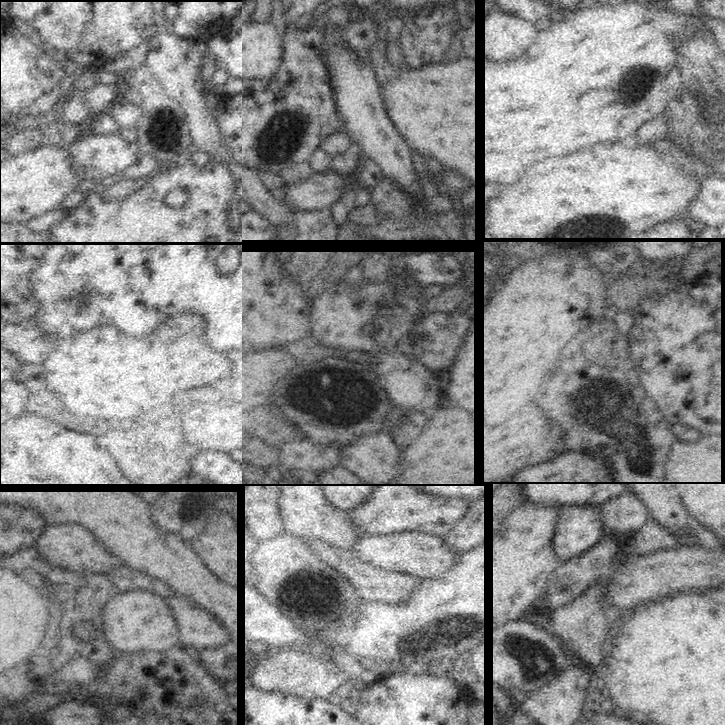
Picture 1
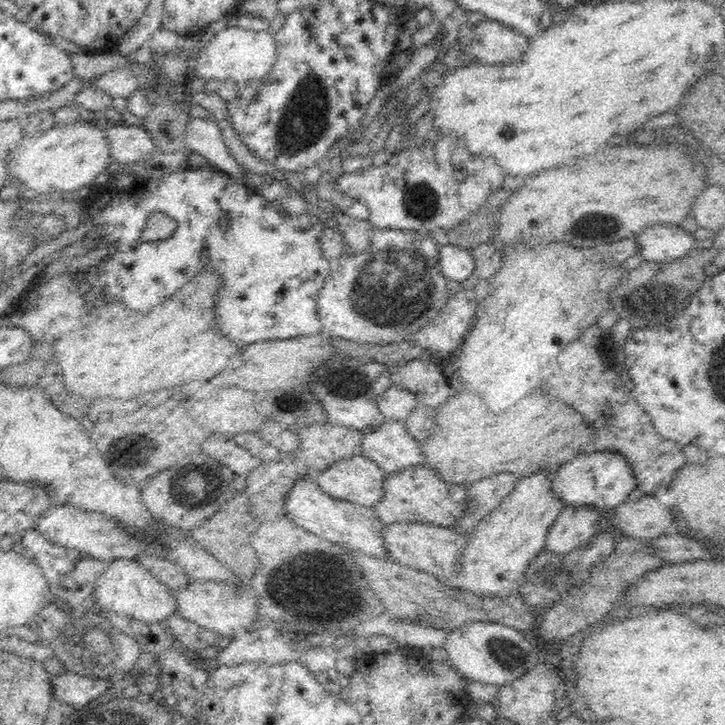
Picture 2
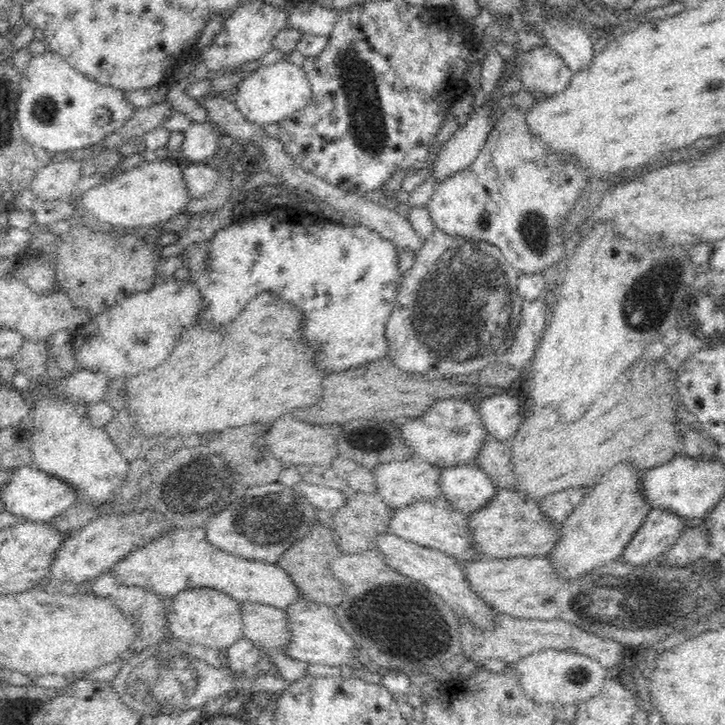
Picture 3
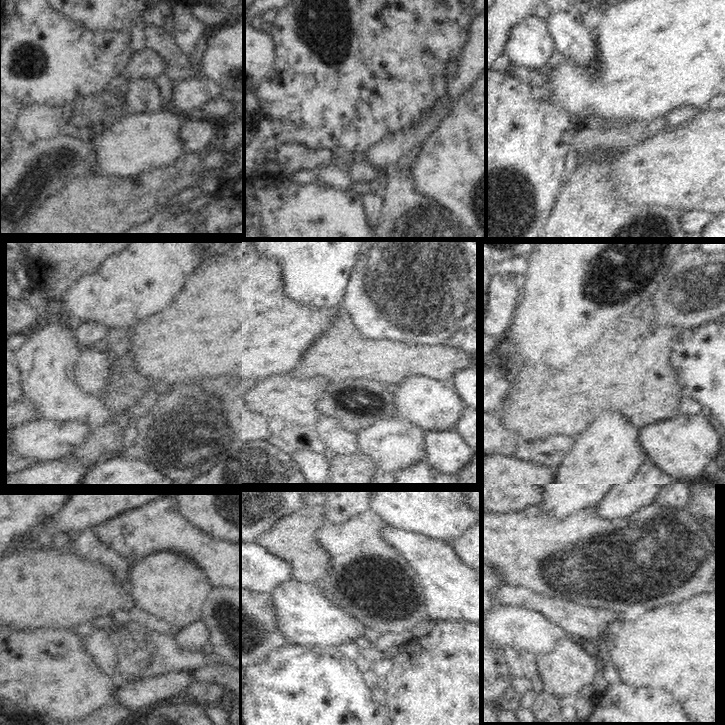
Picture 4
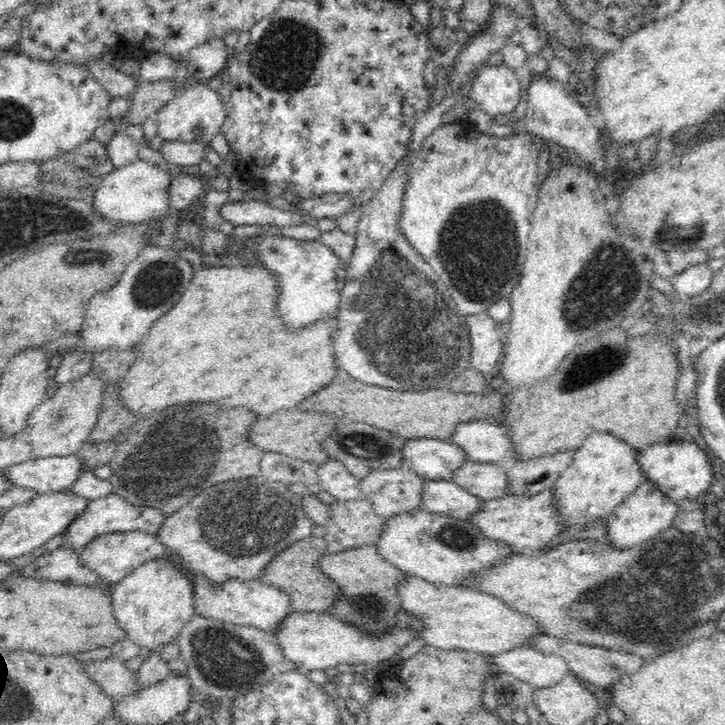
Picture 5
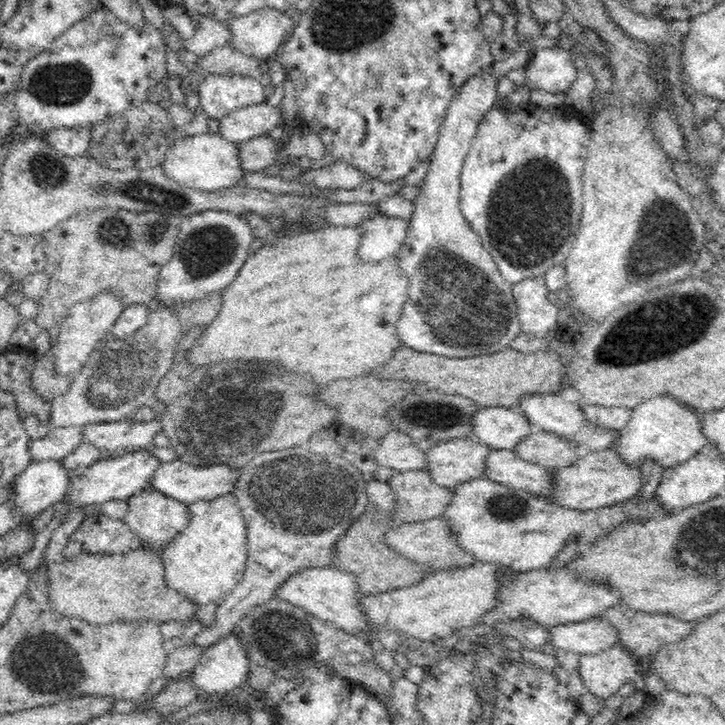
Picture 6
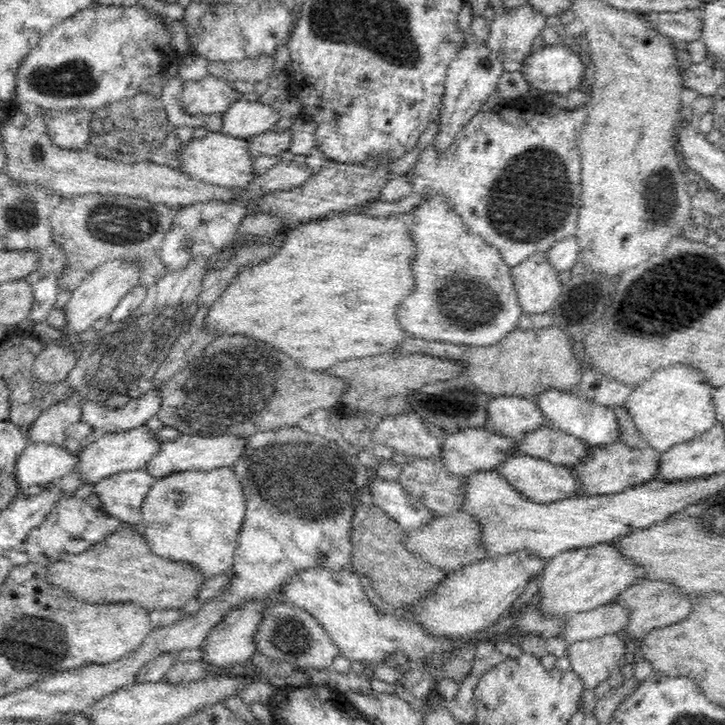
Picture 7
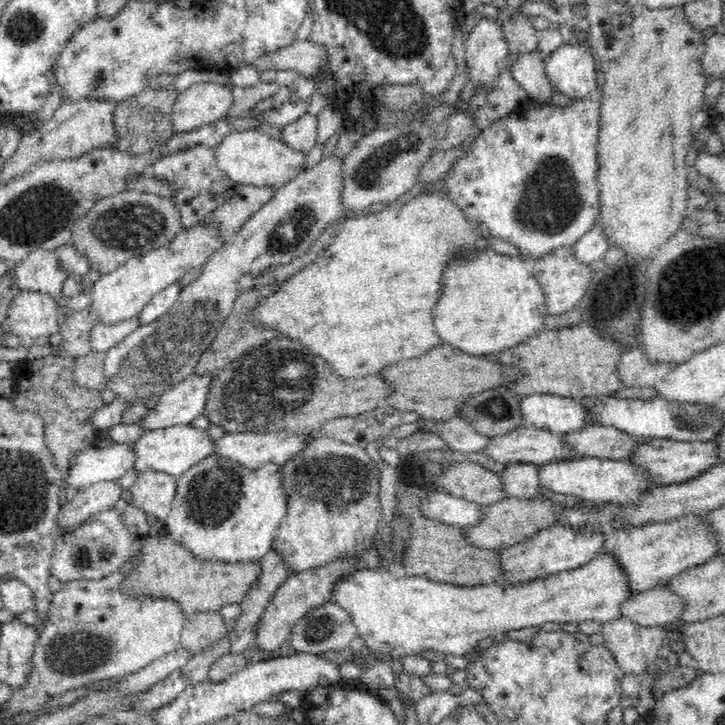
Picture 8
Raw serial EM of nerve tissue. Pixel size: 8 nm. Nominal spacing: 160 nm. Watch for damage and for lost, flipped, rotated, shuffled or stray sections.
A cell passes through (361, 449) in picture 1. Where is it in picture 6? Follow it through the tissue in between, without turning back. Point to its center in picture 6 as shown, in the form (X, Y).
(504, 466)

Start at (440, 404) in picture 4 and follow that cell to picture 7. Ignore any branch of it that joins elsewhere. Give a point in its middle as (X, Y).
(511, 417)

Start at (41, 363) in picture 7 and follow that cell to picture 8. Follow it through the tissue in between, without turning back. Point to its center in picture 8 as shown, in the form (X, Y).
(89, 370)

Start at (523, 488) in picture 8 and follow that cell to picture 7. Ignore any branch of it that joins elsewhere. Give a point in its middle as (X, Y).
(506, 522)

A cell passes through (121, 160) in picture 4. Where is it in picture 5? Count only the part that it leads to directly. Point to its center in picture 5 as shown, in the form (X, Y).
(138, 191)

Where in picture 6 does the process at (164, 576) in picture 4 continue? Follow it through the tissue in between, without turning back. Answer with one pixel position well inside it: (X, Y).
(208, 559)

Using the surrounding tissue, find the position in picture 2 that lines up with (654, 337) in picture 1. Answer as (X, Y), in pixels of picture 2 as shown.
(640, 344)

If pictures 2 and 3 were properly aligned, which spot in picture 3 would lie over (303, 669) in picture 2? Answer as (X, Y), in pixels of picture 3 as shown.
(369, 702)

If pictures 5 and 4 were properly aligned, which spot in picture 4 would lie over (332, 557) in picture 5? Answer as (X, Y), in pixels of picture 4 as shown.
(356, 527)

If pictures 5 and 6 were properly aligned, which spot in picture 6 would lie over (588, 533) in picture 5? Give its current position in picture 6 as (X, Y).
(622, 507)

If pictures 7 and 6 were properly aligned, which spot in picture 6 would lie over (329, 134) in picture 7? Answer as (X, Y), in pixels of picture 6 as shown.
(346, 137)

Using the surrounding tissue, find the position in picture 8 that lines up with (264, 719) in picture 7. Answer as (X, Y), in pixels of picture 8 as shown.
(286, 716)

